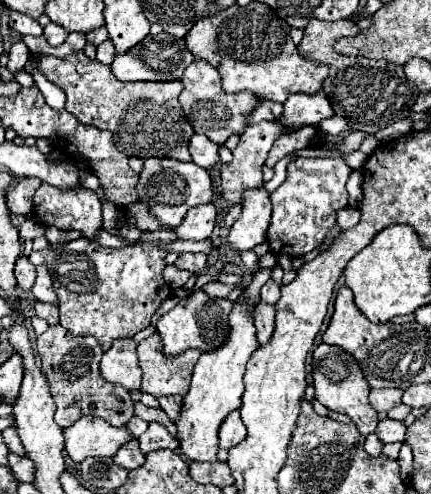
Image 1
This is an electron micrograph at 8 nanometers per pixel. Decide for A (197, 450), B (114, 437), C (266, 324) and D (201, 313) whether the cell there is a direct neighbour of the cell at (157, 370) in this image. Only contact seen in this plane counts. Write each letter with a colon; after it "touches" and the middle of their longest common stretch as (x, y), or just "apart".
A: touches (191, 375)
B: apart
C: apart
D: touches (175, 355)

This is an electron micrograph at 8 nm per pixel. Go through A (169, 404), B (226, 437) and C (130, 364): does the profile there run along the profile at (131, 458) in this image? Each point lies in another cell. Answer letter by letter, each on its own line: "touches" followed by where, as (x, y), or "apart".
A: apart
B: apart
C: apart

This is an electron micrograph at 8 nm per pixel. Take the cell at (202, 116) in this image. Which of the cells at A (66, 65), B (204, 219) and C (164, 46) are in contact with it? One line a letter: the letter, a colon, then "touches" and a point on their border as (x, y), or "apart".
A: touches (183, 109)
B: apart
C: touches (187, 67)

